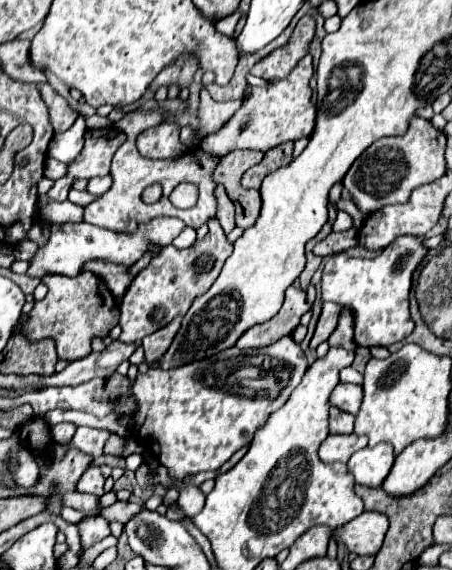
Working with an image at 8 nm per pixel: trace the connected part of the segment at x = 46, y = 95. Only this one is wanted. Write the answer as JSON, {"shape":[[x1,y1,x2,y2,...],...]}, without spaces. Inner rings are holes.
{"shape":[[35,83,35,87,41,91,41,97,45,99,45,105,49,109,54,135,67,131,73,125,73,121,77,117,77,111,73,111,67,105,67,101,61,95,57,95,57,91,49,83]]}

